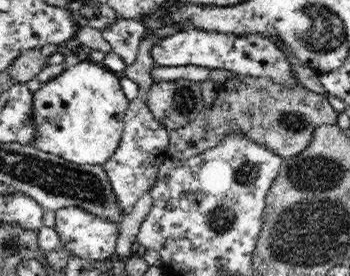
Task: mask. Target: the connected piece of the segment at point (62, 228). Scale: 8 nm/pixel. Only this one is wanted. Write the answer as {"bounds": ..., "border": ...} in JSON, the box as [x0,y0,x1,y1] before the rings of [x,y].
{"bounds":[54,207,119,260],"border":[[[66,207],[55,211],[54,229],[60,235],[61,247],[84,260],[106,260],[114,254],[119,226],[105,222],[80,207]]]}

